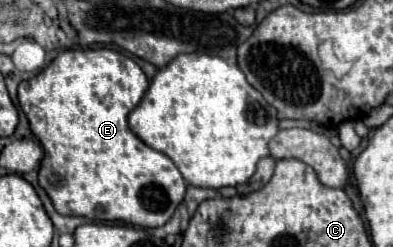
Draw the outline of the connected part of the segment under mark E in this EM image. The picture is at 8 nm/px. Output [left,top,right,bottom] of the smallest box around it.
[18,49,186,229]

